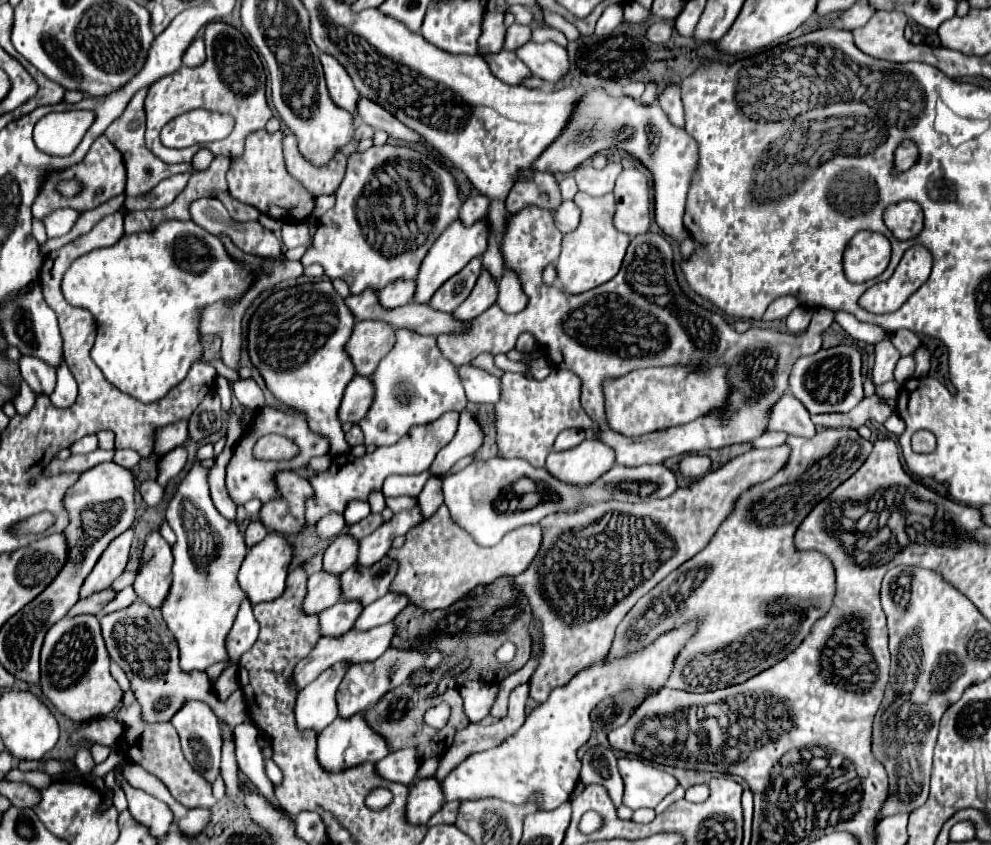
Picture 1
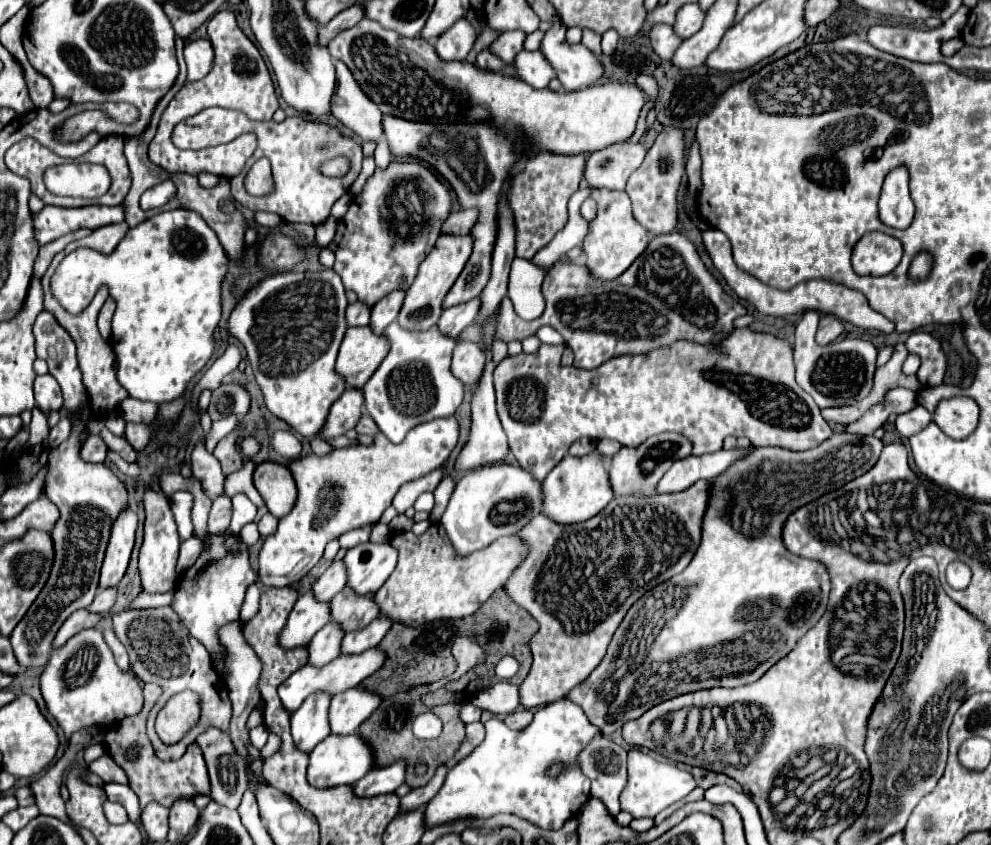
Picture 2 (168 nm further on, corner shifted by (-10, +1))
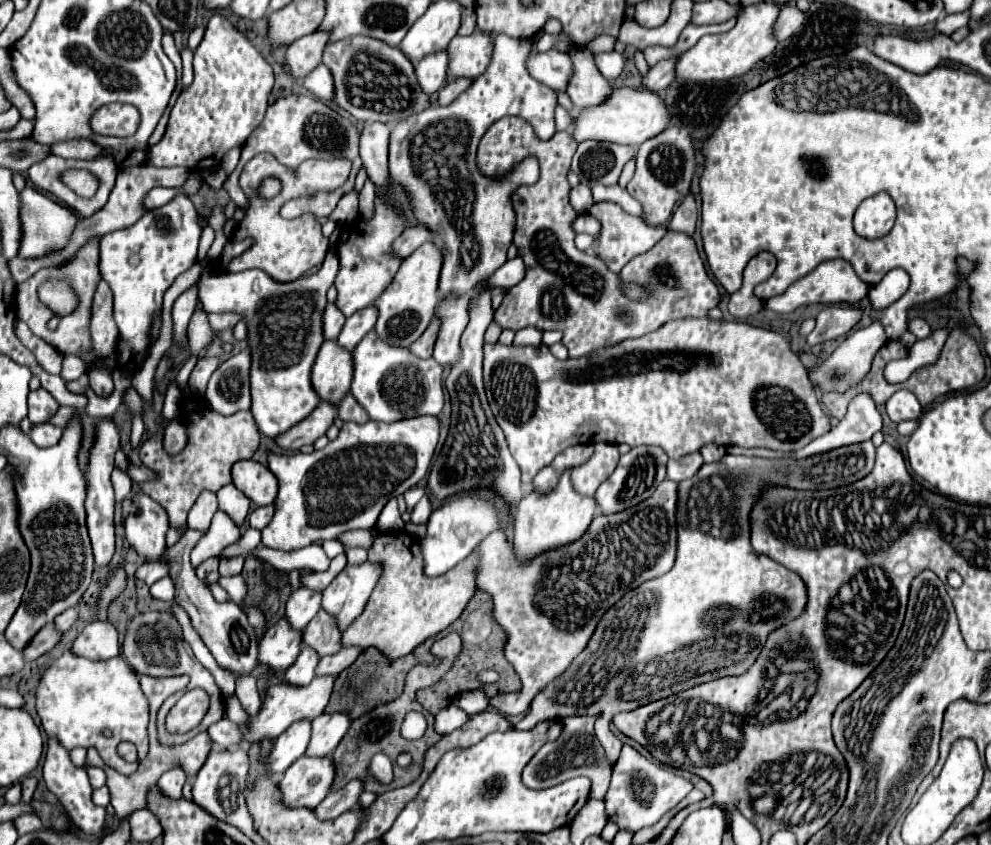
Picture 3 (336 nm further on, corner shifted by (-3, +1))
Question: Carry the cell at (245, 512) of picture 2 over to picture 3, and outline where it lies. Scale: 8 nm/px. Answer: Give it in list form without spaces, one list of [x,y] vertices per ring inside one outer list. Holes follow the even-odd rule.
[[[217,511],[211,521],[209,531],[205,533],[205,537],[197,541],[197,545],[191,551],[193,567],[197,567],[201,561],[209,557],[217,557],[227,545],[237,543],[239,537],[241,537],[239,527],[233,525],[233,521],[229,521],[229,517],[223,511]]]

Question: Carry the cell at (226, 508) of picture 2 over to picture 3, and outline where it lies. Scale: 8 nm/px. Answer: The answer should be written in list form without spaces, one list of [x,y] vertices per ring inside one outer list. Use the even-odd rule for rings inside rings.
[[[187,529],[187,533],[173,547],[165,549],[165,553],[159,557],[159,561],[167,561],[169,577],[173,579],[175,589],[177,589],[175,601],[187,611],[187,615],[191,619],[191,625],[201,635],[203,643],[209,647],[209,651],[217,659],[217,663],[221,667],[233,671],[235,675],[251,673],[257,667],[257,645],[259,645],[259,639],[257,639],[255,629],[249,625],[247,615],[245,615],[245,611],[239,605],[235,605],[231,601],[217,603],[213,599],[209,585],[203,583],[195,575],[195,569],[193,569],[193,565],[189,561],[189,553],[191,553],[193,545],[201,539],[201,535],[203,533],[193,533],[191,529]]]

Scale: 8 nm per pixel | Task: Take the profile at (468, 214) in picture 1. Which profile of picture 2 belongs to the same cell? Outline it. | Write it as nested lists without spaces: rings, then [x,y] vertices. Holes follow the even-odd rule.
[[[460,209],[448,217],[444,223],[444,233],[468,235],[478,221],[478,209]]]

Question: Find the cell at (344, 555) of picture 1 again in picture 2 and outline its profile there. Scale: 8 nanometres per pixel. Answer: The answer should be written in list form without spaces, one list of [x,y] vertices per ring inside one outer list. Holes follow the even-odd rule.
[[[334,561],[322,575],[320,579],[314,583],[314,593],[320,601],[330,601],[348,581],[348,573],[346,573],[346,565],[344,561]]]

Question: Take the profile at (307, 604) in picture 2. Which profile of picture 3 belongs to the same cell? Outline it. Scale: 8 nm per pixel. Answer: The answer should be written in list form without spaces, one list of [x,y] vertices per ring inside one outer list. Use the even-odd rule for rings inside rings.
[[[277,621],[259,641],[259,667],[273,675],[285,673],[297,659],[301,651],[301,641],[297,641],[301,633],[293,633],[285,621]]]

